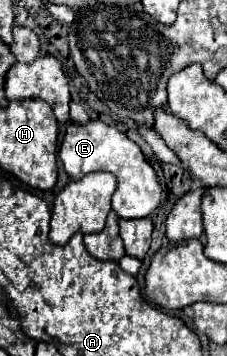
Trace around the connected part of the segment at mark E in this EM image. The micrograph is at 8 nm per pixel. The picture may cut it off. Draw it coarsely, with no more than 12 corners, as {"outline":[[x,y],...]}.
{"outline":[[100,119],[70,121],[58,155],[72,179],[108,171],[111,208],[148,217],[158,177],[140,147]]}

